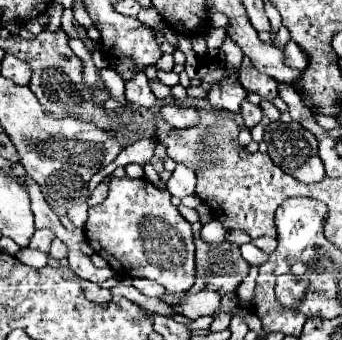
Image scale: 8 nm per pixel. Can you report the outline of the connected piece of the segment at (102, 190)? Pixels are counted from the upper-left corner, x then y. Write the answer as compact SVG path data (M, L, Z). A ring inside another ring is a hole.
M106 177L106 181L102 181L102 183L94 189L94 193L92 193L92 195L90 195L90 199L88 199L88 205L90 205L90 207L94 207L94 205L98 205L98 203L102 203L102 201L106 199L108 183L110 183L110 177Z

